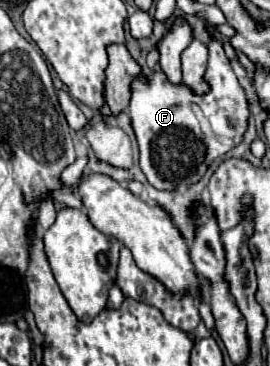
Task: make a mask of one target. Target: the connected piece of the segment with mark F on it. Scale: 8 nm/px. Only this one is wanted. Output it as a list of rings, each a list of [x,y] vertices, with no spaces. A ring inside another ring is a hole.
[[[212,36],[206,42],[206,46],[210,50],[208,68],[204,74],[204,82],[210,86],[206,94],[194,94],[186,84],[170,86],[170,82],[166,82],[166,74],[162,74],[160,68],[154,70],[150,82],[132,84],[132,100],[128,110],[140,146],[140,168],[148,182],[158,190],[186,190],[190,184],[200,182],[204,172],[216,158],[224,156],[228,150],[242,142],[244,132],[248,128],[248,100],[230,66],[228,56],[224,54],[222,42],[216,36]]]

